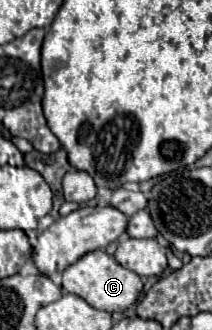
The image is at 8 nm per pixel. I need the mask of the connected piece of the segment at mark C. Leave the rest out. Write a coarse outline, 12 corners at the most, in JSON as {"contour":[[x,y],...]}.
{"contour":[[102,249],[62,273],[94,309],[126,311],[144,285]]}

